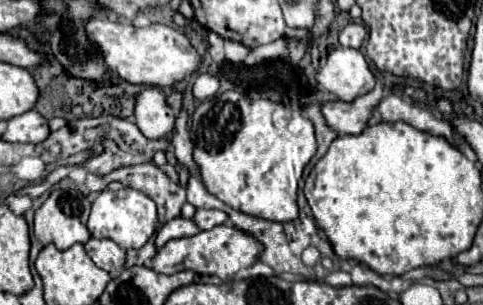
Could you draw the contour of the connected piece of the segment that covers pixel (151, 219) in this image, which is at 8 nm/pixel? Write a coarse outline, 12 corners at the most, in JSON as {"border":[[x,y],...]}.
{"border":[[134,188],[102,190],[88,230],[124,250],[156,232],[154,200]]}

